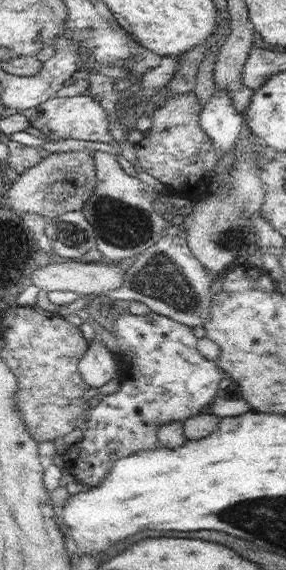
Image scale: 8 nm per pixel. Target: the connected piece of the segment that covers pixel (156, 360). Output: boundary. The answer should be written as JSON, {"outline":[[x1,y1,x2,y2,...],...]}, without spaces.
{"outline":[[149,311,147,314,143,316,137,316,131,313,123,313,116,316,117,320,114,322,116,332,113,336,117,339,117,343,121,345,121,354,123,354,123,360,121,360,120,368,122,369,122,373,125,375,131,376,131,380,127,382,127,384,122,384,119,388,120,391,117,391,113,394,103,396,102,400,95,407,91,407,88,409,89,414,87,415,86,426,88,429,83,430,83,439,75,443,74,445,70,445,67,448,66,454,64,458,65,461,65,469,69,470,76,479,81,481,81,484,86,488,97,487,101,485,101,482,104,482,105,477,107,476,107,472,111,470,111,466,115,464,116,460,120,458,131,456,131,454,135,454,135,452,141,452,143,450,153,450,158,444,158,430,163,426,163,424,167,424,167,422,171,422,171,420,179,420,185,421,189,416,195,416,195,414,201,414,203,410,211,405,213,398,219,392,219,381,224,378,223,373,221,373,221,369,215,365,215,363,209,358,206,358,197,350,197,340,198,338,194,335,193,330,190,326,186,324,181,324,172,318,167,316,163,316,157,314,156,312]]}

